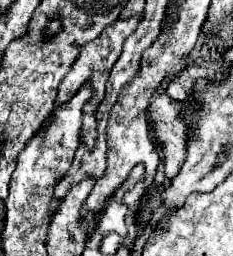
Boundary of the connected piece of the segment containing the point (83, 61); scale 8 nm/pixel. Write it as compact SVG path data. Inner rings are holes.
M130 17L130 19L116 19L114 23L110 23L108 27L104 27L104 31L90 43L86 43L76 59L76 63L72 65L72 69L68 71L68 75L64 77L64 81L60 83L58 87L58 99L56 99L56 105L62 105L66 103L78 89L84 81L92 81L92 87L94 87L94 97L90 99L88 105L84 105L84 127L82 127L82 133L80 133L80 141L86 143L86 147L92 147L94 141L96 141L96 125L94 125L94 113L96 113L96 107L98 103L102 101L104 97L104 85L106 85L106 79L108 79L108 73L112 69L112 65L116 63L116 59L120 57L120 51L122 51L122 43L128 35L134 33L136 25L138 25L140 17Z

